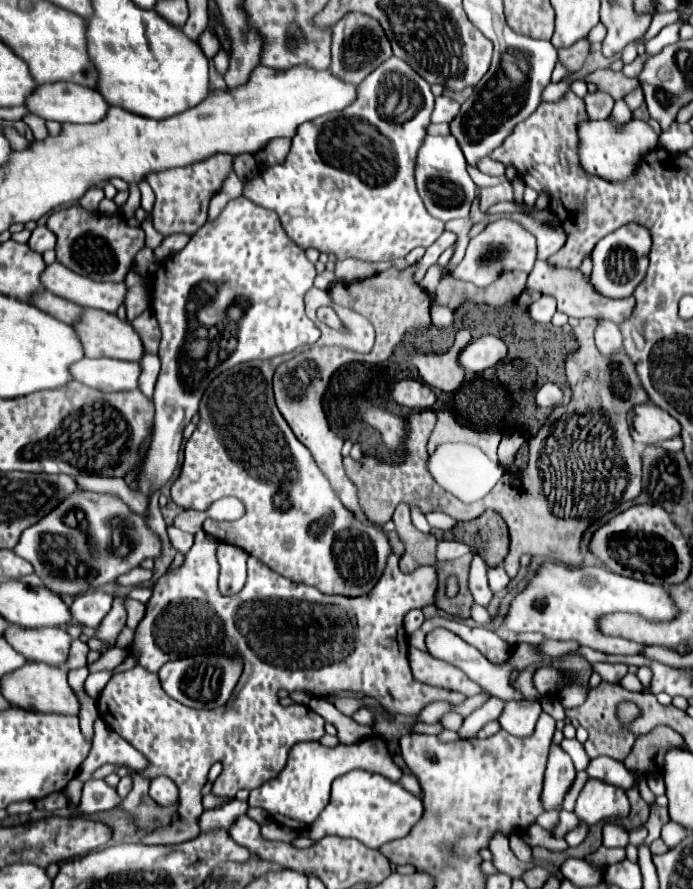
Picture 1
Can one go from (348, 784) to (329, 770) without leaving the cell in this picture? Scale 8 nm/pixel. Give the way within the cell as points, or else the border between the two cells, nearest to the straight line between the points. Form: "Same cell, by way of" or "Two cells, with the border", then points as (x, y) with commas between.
Two cells, with the border (321, 813), (330, 801), (331, 785), (340, 776), (352, 770), (360, 769), (381, 774), (387, 778)

